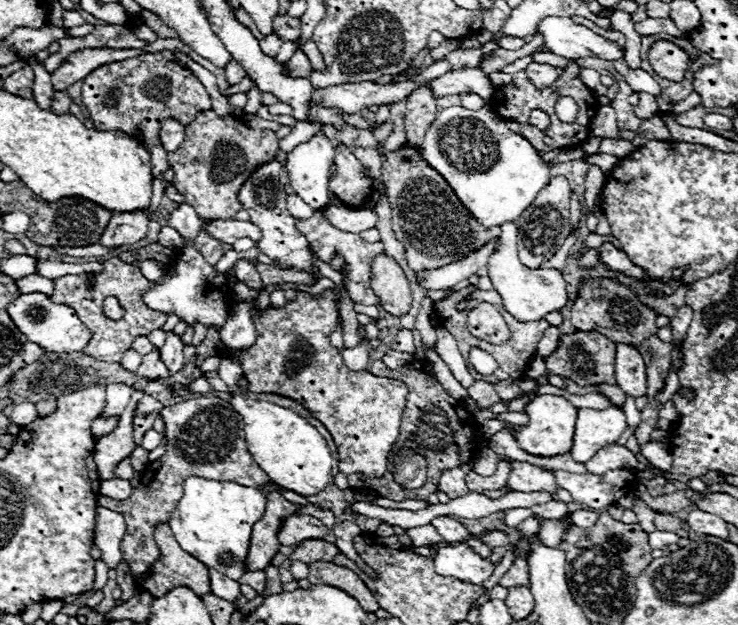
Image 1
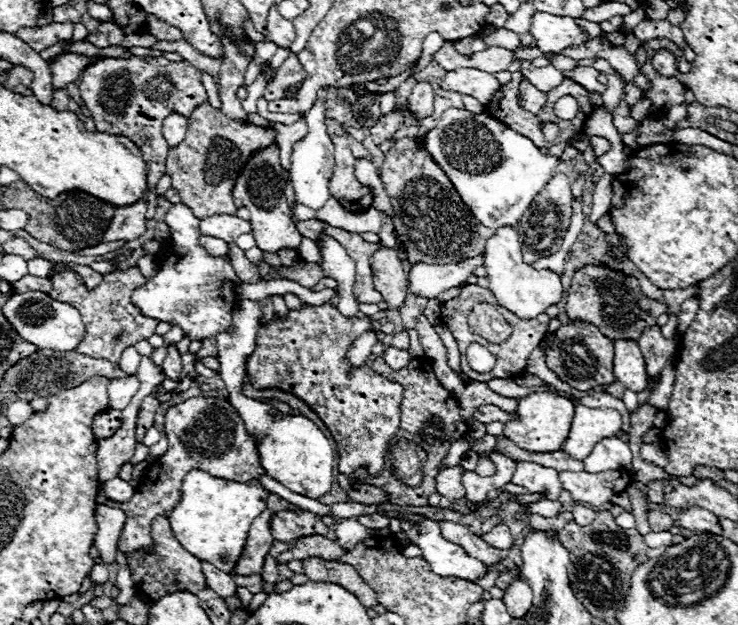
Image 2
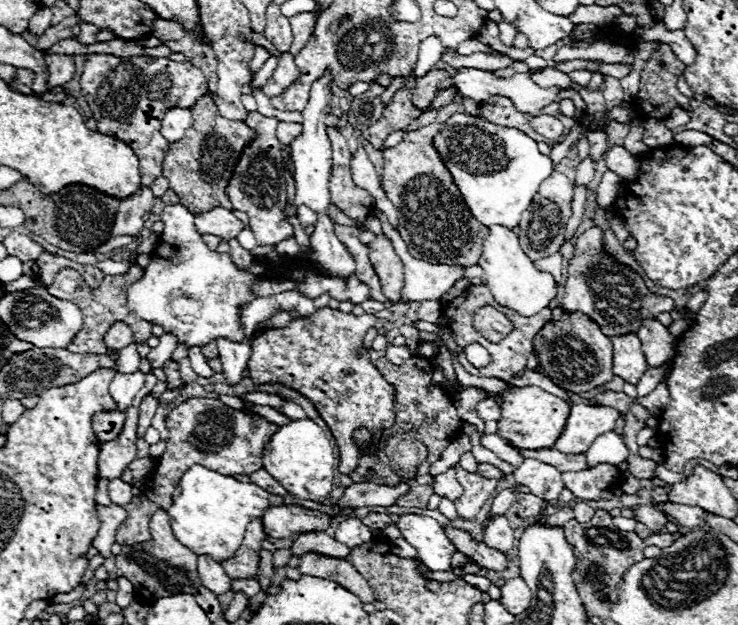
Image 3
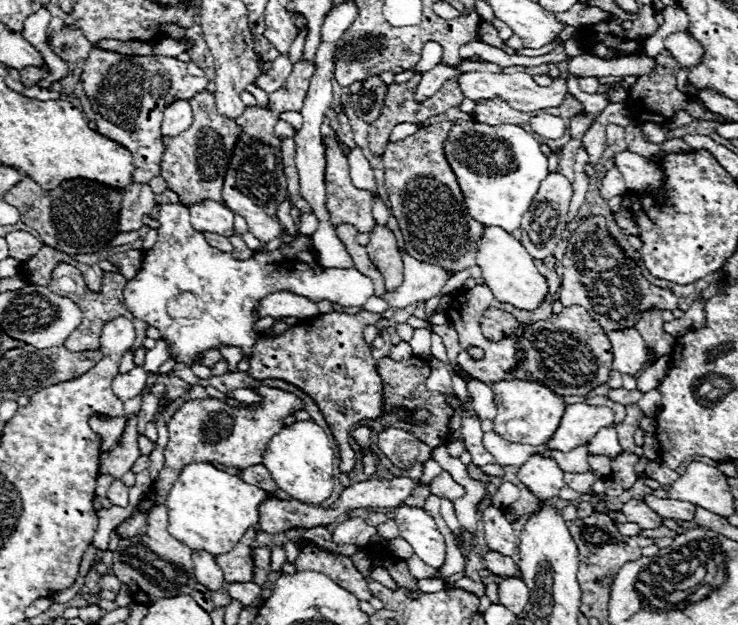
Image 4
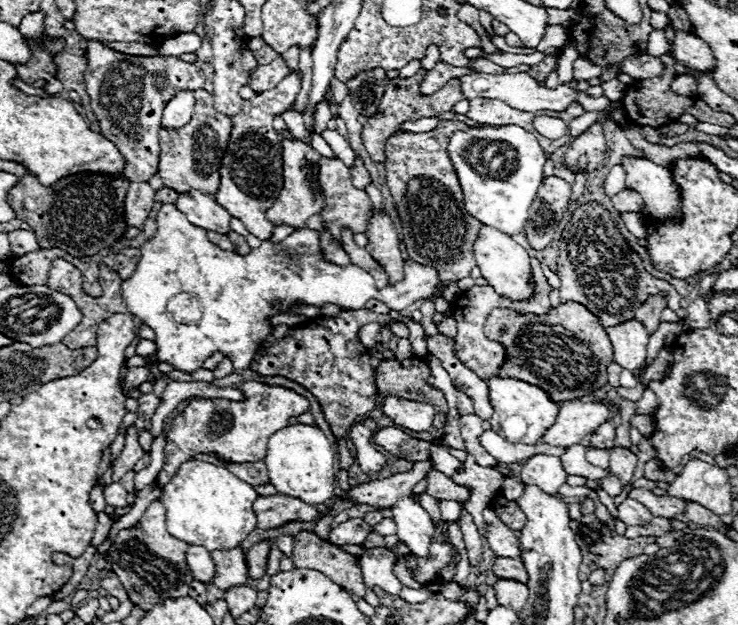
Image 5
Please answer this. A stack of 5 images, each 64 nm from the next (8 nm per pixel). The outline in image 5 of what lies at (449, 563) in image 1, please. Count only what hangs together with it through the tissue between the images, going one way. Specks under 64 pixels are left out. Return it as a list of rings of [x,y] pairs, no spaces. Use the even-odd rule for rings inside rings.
[[[402,498],[392,506],[392,520],[398,528],[398,538],[408,544],[412,554],[428,556],[434,538],[434,522],[428,512],[412,498]]]

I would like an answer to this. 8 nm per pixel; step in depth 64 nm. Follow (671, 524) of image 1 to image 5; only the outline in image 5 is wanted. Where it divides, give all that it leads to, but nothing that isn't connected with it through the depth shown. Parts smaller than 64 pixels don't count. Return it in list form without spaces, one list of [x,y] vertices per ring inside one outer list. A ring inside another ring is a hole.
[[[626,498],[620,506],[618,506],[618,518],[622,522],[626,522],[628,526],[642,526],[642,524],[650,524],[650,520],[654,518],[652,512],[642,506],[640,502],[632,500],[632,498]]]

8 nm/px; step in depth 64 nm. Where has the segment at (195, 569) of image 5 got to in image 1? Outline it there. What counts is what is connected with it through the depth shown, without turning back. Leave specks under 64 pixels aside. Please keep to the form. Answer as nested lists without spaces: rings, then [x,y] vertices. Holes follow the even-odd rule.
[[[212,568],[208,570],[210,572],[210,584],[212,584],[212,592],[222,598],[222,600],[228,600],[228,602],[236,602],[240,598],[240,584],[222,576],[220,572],[214,572]]]

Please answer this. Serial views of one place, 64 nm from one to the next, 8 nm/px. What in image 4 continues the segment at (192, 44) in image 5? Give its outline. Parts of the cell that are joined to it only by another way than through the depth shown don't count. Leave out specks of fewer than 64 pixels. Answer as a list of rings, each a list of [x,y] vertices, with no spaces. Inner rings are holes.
[[[164,38],[164,40],[160,40],[160,42],[154,46],[154,56],[172,56],[172,58],[176,58],[176,56],[182,54],[186,48],[188,48],[188,44],[182,44],[180,40]]]

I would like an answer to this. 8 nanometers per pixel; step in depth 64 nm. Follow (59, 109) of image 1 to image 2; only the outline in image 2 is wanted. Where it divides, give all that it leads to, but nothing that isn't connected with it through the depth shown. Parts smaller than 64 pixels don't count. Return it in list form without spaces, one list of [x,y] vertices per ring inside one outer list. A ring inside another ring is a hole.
[[[60,88],[58,90],[54,90],[52,104],[54,104],[54,108],[58,110],[58,112],[62,112],[62,110],[68,110],[68,92],[64,90],[64,88]]]

